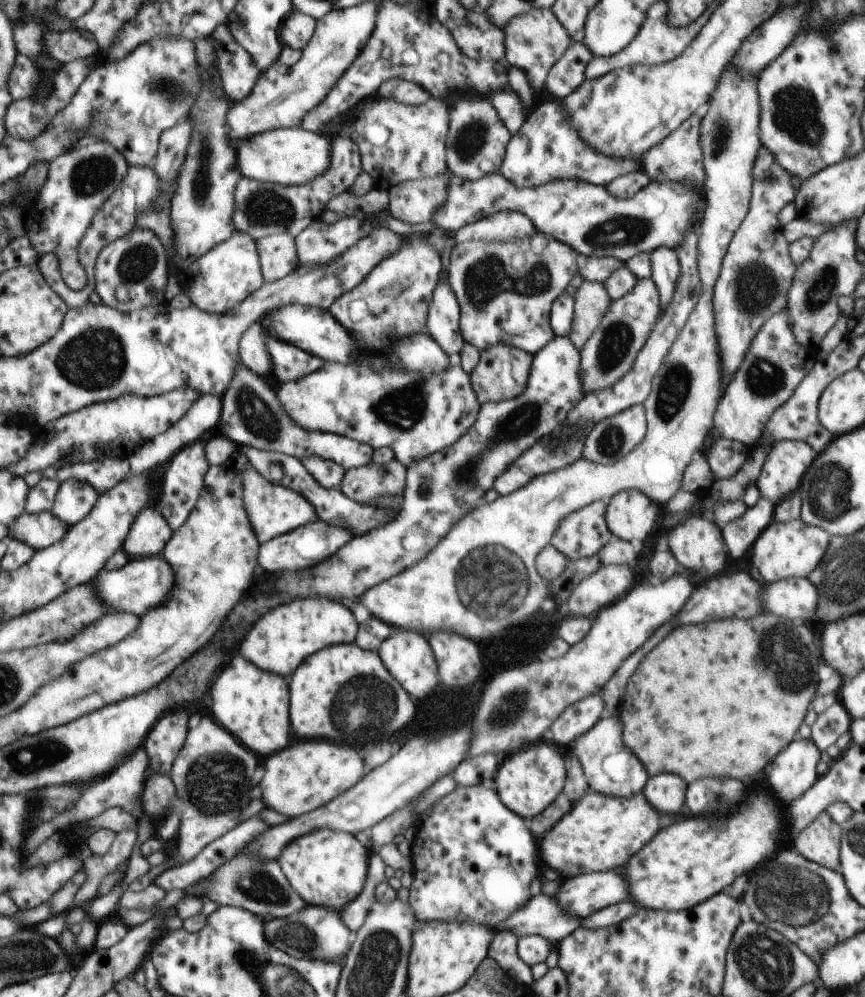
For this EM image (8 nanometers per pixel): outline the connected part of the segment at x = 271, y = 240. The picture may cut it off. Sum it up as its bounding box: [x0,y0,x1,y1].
[256,234,298,283]

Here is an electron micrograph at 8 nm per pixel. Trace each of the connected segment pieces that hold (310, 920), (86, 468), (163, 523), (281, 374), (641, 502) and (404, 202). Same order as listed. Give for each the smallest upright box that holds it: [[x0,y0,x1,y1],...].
[[264,905,353,962],[57,457,130,494],[122,506,173,559],[265,334,326,383],[605,490,659,546],[388,174,450,224]]

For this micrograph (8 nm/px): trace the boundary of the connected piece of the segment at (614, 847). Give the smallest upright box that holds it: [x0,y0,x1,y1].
[538,790,660,878]

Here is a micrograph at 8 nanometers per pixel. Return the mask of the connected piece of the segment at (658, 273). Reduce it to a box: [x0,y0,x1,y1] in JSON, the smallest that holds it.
[649,248,680,310]

